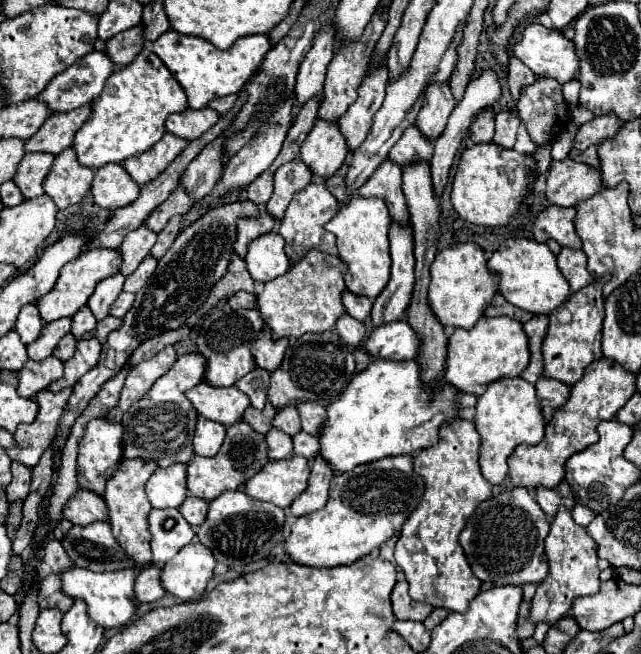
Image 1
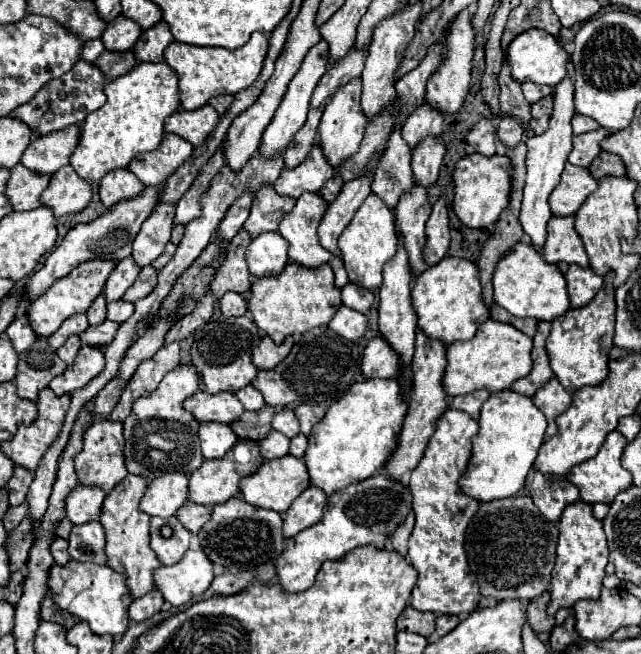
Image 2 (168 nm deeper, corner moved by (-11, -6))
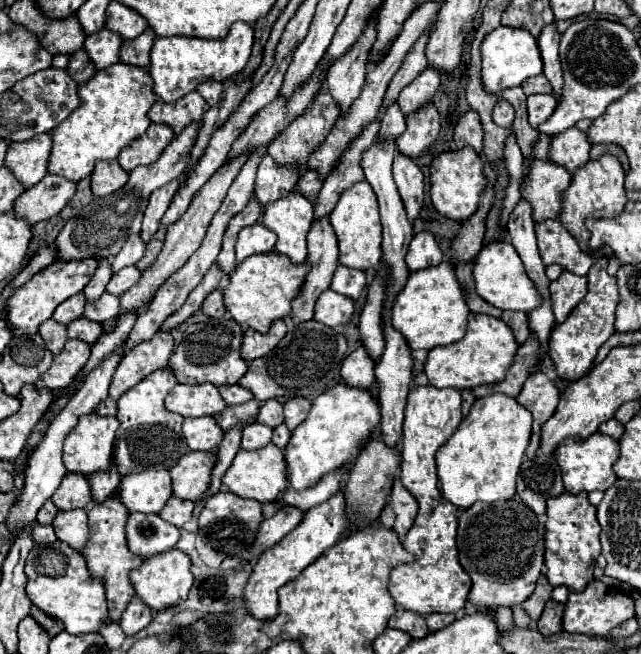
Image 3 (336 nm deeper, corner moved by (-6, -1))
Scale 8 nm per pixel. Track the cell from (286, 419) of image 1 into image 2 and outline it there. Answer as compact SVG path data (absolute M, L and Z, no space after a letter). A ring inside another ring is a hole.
M291 409L277 411L273 421L271 421L271 427L281 431L287 437L295 437L299 433L299 421L297 421L297 417L295 417L295 413Z

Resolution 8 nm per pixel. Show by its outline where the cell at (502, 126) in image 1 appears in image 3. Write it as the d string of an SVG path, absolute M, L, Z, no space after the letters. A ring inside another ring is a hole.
M498 100L496 106L494 106L494 112L492 112L492 118L498 126L502 128L512 128L512 122L514 122L514 108L508 104L508 102L502 102Z

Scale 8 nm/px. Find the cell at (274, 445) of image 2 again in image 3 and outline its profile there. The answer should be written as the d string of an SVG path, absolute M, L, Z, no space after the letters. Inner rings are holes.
M250 424L242 432L242 450L260 450L272 444L272 428L262 424Z

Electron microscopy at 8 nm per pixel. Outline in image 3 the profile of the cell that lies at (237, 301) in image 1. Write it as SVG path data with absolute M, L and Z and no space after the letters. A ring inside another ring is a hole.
M216 288L202 304L202 312L210 318L224 318L226 316L226 306L224 306L224 296L222 290Z

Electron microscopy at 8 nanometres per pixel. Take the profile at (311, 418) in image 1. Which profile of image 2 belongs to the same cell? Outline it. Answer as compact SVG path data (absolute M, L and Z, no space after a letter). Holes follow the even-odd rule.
M303 403L303 405L299 405L299 407L295 409L295 415L297 415L297 419L299 419L301 433L303 433L303 435L309 435L311 429L313 429L313 425L323 419L325 411L323 411L319 405L307 405L307 403Z

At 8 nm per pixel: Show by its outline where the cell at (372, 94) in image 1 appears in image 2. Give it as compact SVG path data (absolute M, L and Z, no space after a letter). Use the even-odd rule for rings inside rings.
M421 1L407 3L407 7L403 7L403 11L399 11L399 15L391 15L391 19L383 19L383 23L379 23L379 27L375 27L375 31L373 31L373 43L369 47L369 57L365 61L365 69L361 75L361 79L363 79L361 107L369 119L395 99L393 75L403 59L405 47L409 45L409 41L415 35L415 25L417 25L419 17L421 17Z

